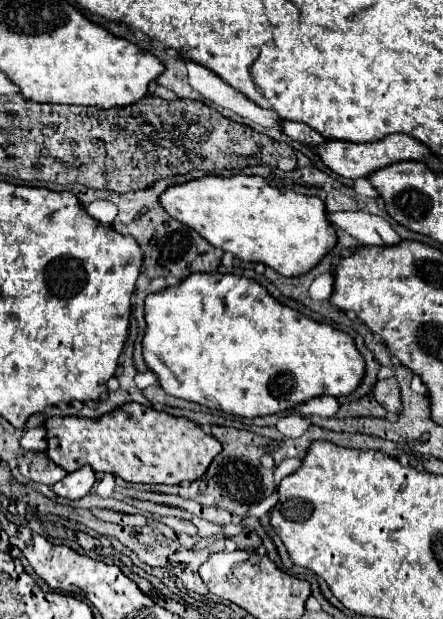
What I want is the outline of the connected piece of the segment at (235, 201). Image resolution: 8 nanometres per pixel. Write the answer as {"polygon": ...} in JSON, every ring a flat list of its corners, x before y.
{"polygon":[[204,176,168,188,160,196,160,204,172,218,190,228,196,228,196,232,204,236,212,246,224,252,230,250,236,258,244,262,262,262,264,266,274,268,282,276,302,276,304,272,310,272,336,246,336,232,332,224,328,224,328,216,324,216,324,212,328,210,320,198,310,198,292,190,282,192,280,188,270,186,260,176]]}

